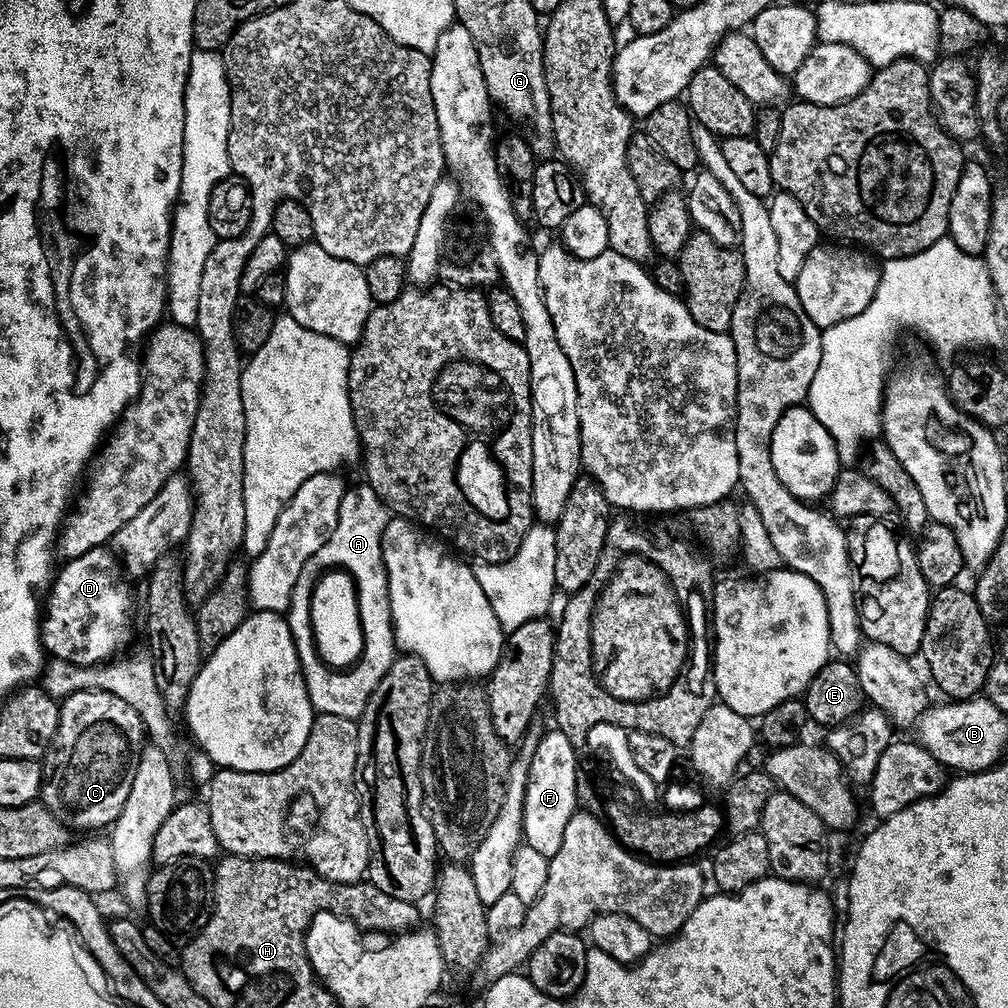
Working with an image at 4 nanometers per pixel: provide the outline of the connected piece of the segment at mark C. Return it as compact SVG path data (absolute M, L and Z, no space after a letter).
M79 692L68 696L60 704L60 725L46 757L46 779L39 799L70 830L107 829L115 824L122 806L126 806L126 794L130 794L130 782L134 782L134 770L145 747L146 733L142 718L133 708L126 706L122 698L114 698L114 694L105 692Z

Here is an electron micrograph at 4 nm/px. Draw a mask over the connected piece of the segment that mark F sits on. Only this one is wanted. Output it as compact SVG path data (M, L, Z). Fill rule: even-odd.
M557 730L545 731L534 750L528 764L528 781L524 795L524 835L523 843L538 853L552 857L562 846L562 834L566 834L566 822L578 810L576 803L577 749L570 744L566 734Z

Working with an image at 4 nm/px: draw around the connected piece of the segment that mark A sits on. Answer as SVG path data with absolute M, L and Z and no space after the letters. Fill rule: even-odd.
M360 482L357 488L349 487L340 499L338 526L334 526L334 534L330 534L322 550L313 554L306 566L302 566L302 574L298 574L286 619L296 643L300 668L304 671L308 697L317 713L342 714L342 718L351 720L359 718L364 713L370 694L374 694L374 686L382 682L382 674L390 670L392 661L398 655L396 639L392 633L388 571L382 558L382 534L389 519L388 505L380 501L376 491L367 482ZM324 564L348 564L348 568L360 576L358 588L364 588L364 628L368 628L368 656L364 656L364 664L360 664L356 672L348 672L348 676L332 676L332 672L324 672L324 668L316 664L316 656L312 656L312 640L308 640L308 580L312 580L312 576L316 576Z

